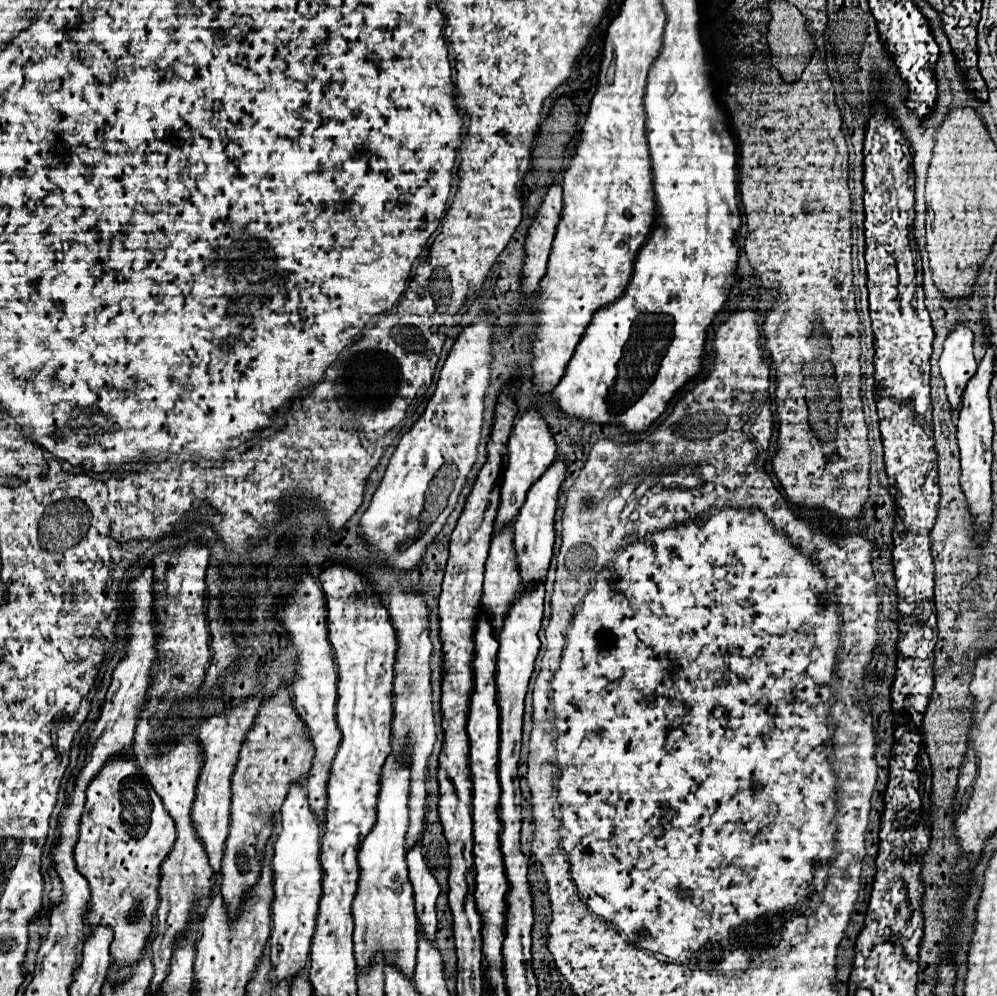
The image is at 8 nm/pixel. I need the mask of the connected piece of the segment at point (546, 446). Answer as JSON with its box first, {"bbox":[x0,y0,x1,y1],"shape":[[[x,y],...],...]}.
{"bbox":[494,408,556,528],"shape":[[[528,408],[520,420],[516,422],[510,440],[508,440],[508,466],[502,472],[502,488],[500,488],[500,508],[496,514],[494,528],[504,526],[512,522],[518,514],[518,510],[524,504],[528,488],[546,472],[546,468],[552,464],[556,456],[556,442],[552,436],[552,430],[548,428],[548,422],[538,408]]]}

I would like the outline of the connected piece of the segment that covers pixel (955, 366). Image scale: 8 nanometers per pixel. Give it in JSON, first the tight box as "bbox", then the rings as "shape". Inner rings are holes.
{"bbox":[940,322,978,408],"shape":[[[954,322],[946,336],[944,352],[940,356],[940,374],[946,382],[946,396],[952,408],[960,406],[962,392],[978,368],[972,354],[972,342],[974,332],[968,328],[968,324]]]}

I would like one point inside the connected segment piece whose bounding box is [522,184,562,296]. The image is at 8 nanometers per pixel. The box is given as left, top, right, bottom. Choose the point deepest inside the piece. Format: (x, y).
(541, 234)

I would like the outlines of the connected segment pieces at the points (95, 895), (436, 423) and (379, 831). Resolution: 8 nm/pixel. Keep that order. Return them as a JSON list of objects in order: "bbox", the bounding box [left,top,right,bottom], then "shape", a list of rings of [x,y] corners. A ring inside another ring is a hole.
[{"bbox":[74,756,174,980],"shape":[[[130,756],[108,760],[86,790],[74,860],[92,892],[86,914],[88,924],[106,924],[114,930],[110,956],[118,964],[120,980],[130,976],[130,966],[140,958],[144,942],[152,932],[152,920],[158,908],[160,862],[168,856],[174,840],[174,822],[138,764]]]},{"bbox":[360,314,494,570],"shape":[[[478,314],[478,320],[470,326],[464,326],[460,330],[460,334],[456,336],[452,348],[450,348],[450,354],[442,366],[442,372],[440,372],[440,380],[436,384],[436,390],[424,410],[424,414],[420,416],[420,420],[400,438],[388,466],[386,466],[386,474],[378,486],[378,490],[374,492],[372,496],[372,502],[368,506],[368,510],[364,512],[364,516],[360,518],[360,534],[370,542],[374,544],[374,550],[380,552],[382,560],[394,568],[400,568],[400,570],[410,570],[414,568],[422,556],[424,556],[424,550],[426,546],[434,540],[434,536],[442,530],[448,514],[452,512],[456,500],[458,500],[458,494],[466,482],[466,476],[476,460],[476,446],[478,446],[478,440],[480,440],[480,428],[482,428],[482,414],[484,414],[484,396],[486,396],[486,388],[490,384],[490,364],[494,360],[494,354],[492,354],[492,346],[494,346],[494,316],[492,314]],[[444,462],[452,462],[456,464],[458,468],[458,478],[454,482],[454,490],[448,498],[448,504],[446,508],[440,512],[440,516],[430,522],[430,526],[422,532],[422,534],[416,534],[422,526],[422,512],[424,512],[424,496],[426,496],[426,490],[428,490],[428,484],[432,482],[432,478],[436,476],[436,472],[440,470],[440,466]]]},{"bbox":[352,754,416,976],"shape":[[[390,754],[384,762],[380,772],[380,792],[378,792],[378,806],[376,806],[376,824],[370,834],[364,838],[360,852],[358,852],[358,866],[360,866],[360,880],[358,892],[352,902],[352,916],[354,916],[354,958],[358,968],[372,960],[374,952],[382,952],[384,960],[396,962],[396,966],[412,976],[416,966],[416,910],[412,904],[412,884],[408,880],[408,866],[406,866],[406,832],[408,832],[408,792],[410,792],[410,760],[406,754]]]}]

